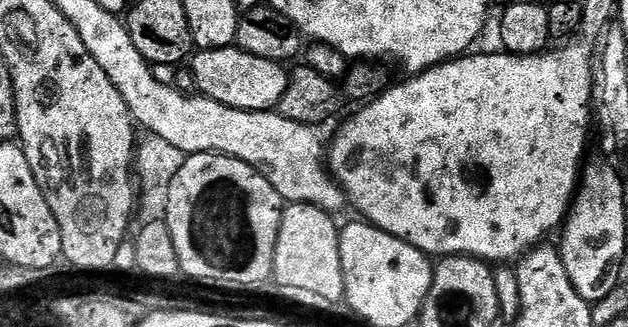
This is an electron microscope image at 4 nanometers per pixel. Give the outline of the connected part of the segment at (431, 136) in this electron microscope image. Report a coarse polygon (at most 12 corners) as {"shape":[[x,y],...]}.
{"shape":[[603,30],[394,83],[327,148],[433,258],[560,229]]}

